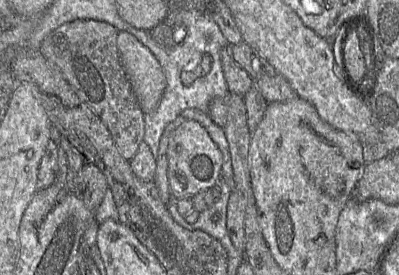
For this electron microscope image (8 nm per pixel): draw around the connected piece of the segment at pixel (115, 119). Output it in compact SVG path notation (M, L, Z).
M76 19L49 33L39 51L100 117L122 157L130 161L144 141L144 113L122 65L117 33L118 30L105 21Z

